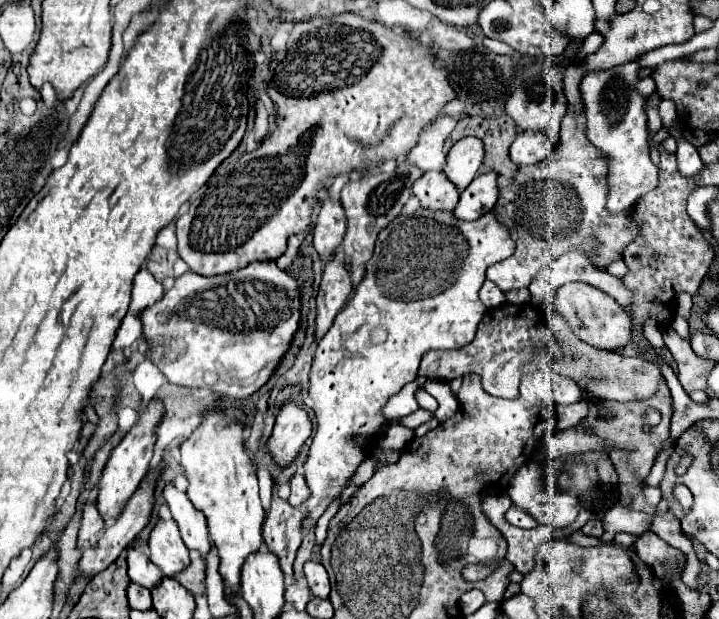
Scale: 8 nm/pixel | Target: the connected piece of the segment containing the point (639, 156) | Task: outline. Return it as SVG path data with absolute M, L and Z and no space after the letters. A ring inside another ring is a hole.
M638 61L610 67L608 71L588 71L580 81L580 93L586 105L588 139L608 155L608 211L620 213L630 209L640 195L656 189L658 167L650 161L648 121L644 111L644 97L636 91L640 79Z

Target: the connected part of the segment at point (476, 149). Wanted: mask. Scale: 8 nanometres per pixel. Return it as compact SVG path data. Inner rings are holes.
M464 137L448 151L444 175L448 177L448 181L456 185L458 191L464 191L478 175L482 159L484 159L484 145L480 143L480 139Z

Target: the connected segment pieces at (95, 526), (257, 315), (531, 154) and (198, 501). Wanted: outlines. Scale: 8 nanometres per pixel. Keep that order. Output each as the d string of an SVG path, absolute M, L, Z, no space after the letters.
M86 501L82 505L82 523L78 531L78 549L82 551L86 545L96 547L100 533L104 531L104 519L100 519L100 513L96 511L94 501Z
M256 261L240 271L216 277L188 271L176 279L174 287L164 293L162 301L148 307L140 317L150 345L148 359L160 367L172 385L210 387L218 395L244 399L268 383L288 353L300 325L300 295L298 281L286 271L280 271L274 261Z
M518 131L510 147L510 159L518 165L540 163L548 153L548 135L544 131Z
M222 413L204 415L200 427L182 443L180 463L190 481L190 501L208 519L208 531L220 557L218 571L224 581L224 597L230 601L240 593L240 569L246 557L262 549L264 509L258 497L258 479L252 471L252 459L244 451L242 427L236 421L228 421L226 429L216 431L216 423L222 417Z

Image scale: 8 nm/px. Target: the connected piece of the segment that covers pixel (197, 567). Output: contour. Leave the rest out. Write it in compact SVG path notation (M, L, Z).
M190 551L190 565L176 575L176 581L180 581L182 587L186 587L192 595L204 595L206 593L206 561L200 557L198 551Z

